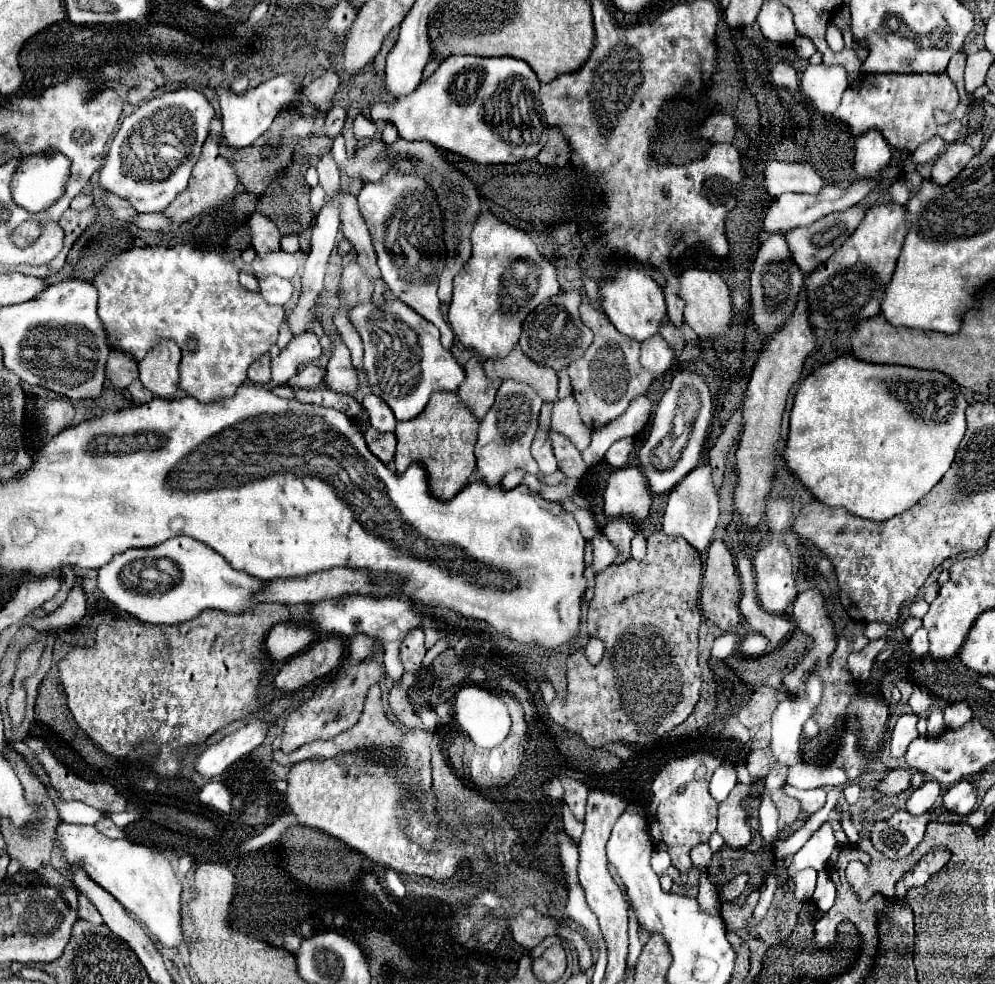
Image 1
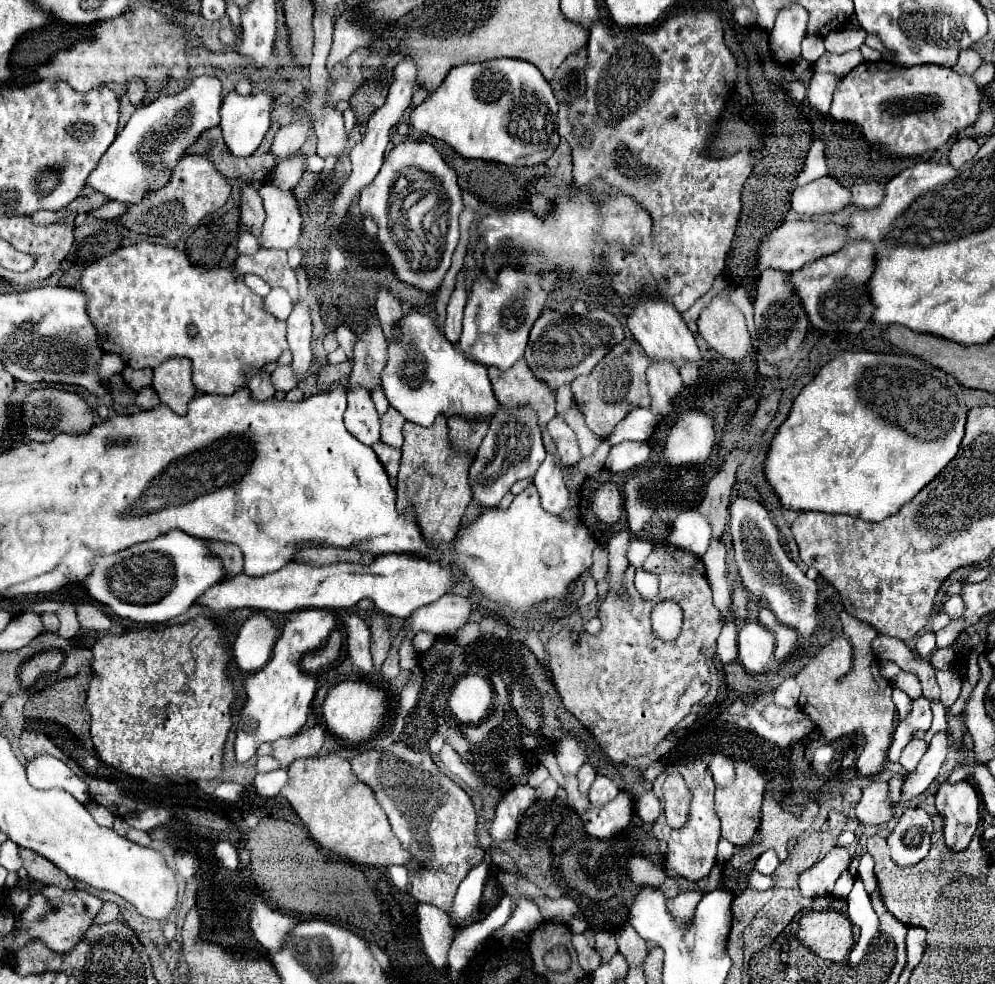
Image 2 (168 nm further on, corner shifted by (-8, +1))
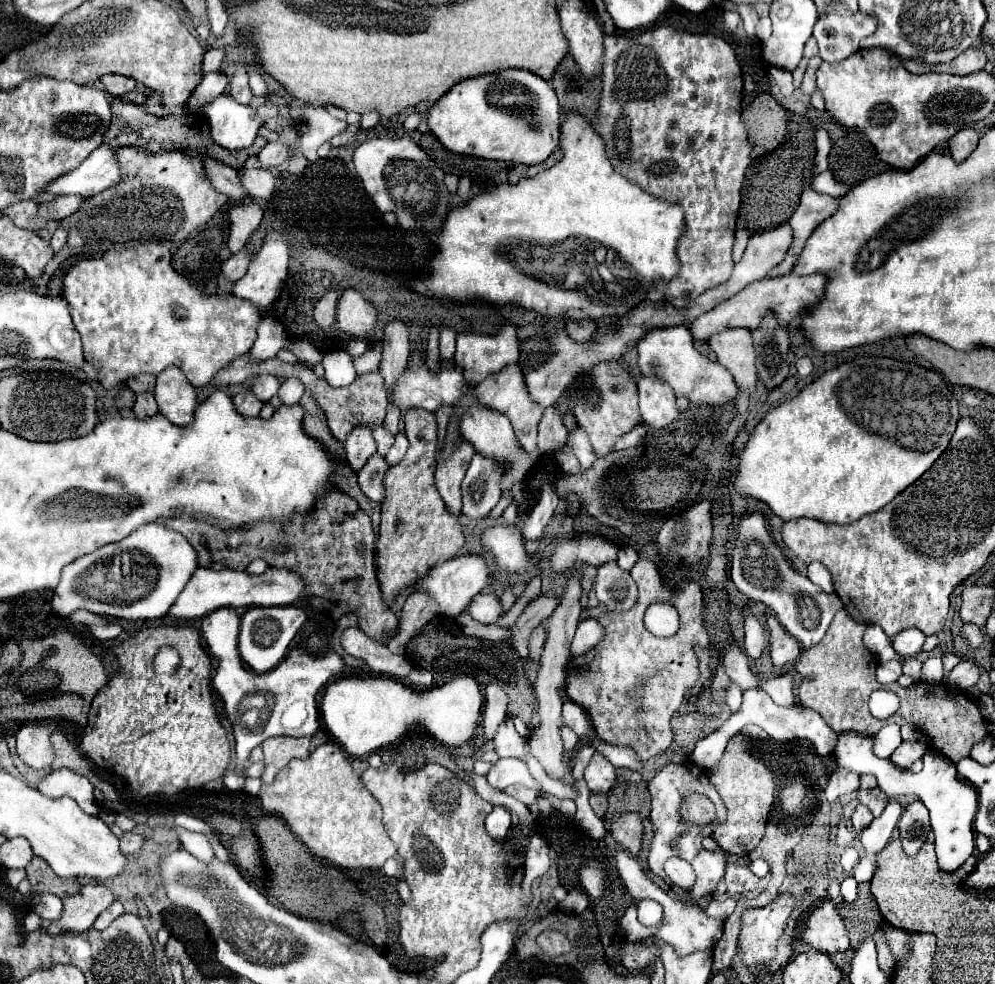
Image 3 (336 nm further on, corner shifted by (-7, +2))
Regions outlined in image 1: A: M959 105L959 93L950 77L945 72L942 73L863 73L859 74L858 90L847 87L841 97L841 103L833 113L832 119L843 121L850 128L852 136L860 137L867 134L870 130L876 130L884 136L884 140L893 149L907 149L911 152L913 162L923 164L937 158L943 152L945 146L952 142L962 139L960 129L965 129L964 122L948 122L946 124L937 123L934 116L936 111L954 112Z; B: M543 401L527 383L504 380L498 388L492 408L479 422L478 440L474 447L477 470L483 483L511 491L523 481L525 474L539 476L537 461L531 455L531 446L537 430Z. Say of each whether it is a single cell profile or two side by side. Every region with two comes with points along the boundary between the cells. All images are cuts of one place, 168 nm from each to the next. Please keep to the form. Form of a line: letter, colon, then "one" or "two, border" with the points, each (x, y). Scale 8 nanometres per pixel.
A: two, border (946, 144), (935, 134), (931, 138), (924, 140), (911, 152)
B: two, border (525, 473), (520, 468), (511, 470), (501, 480), (501, 486)

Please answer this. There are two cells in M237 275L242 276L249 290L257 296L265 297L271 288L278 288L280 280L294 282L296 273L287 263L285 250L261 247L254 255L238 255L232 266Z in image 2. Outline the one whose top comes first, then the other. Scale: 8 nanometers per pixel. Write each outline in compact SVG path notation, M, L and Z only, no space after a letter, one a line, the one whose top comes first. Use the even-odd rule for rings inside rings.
M261 247L254 255L238 255L235 264L232 266L239 276L256 274L263 278L271 288L278 288L280 280L294 282L296 273L287 263L285 250Z
M246 274L243 275L244 283L248 285L249 290L255 292L257 296L265 297L271 292L271 286L264 281L263 278L257 276L256 274Z

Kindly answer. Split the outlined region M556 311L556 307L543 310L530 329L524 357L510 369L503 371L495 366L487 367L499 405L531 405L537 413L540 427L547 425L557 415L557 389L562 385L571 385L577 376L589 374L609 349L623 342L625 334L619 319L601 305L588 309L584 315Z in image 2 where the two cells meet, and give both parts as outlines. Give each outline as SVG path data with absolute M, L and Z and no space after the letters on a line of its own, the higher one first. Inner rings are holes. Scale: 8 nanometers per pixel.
M601 305L588 309L584 315L556 311L556 307L543 310L530 329L524 354L532 373L554 391L562 385L571 385L577 376L589 374L609 349L623 342L625 334L619 319Z
M524 357L508 370L492 366L487 367L487 373L499 405L531 405L537 413L540 427L557 415L557 391L532 373Z

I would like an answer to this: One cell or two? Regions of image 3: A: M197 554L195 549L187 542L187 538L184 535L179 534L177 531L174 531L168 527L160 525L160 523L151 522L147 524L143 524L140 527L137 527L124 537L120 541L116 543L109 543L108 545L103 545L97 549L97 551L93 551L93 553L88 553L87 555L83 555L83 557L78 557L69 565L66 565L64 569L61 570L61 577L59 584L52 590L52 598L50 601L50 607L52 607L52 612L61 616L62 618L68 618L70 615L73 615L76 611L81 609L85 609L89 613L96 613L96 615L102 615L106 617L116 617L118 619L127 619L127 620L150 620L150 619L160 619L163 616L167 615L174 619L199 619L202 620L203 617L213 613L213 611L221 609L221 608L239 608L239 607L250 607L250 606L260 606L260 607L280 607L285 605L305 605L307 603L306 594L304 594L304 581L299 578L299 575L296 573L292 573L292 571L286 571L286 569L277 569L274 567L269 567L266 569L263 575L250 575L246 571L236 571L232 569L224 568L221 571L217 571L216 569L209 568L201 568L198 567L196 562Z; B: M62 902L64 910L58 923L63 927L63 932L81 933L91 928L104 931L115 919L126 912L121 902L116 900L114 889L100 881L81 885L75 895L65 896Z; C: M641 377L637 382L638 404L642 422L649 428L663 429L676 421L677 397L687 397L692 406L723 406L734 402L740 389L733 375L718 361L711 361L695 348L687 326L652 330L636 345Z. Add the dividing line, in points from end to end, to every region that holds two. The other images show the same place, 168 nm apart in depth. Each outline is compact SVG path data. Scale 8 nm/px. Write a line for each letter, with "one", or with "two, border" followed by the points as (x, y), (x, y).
A: two, border (198, 567), (190, 575), (166, 612), (167, 614)
B: two, border (115, 900), (94, 920), (92, 927)
C: two, border (643, 377), (654, 377), (657, 380), (663, 381), (676, 397)

